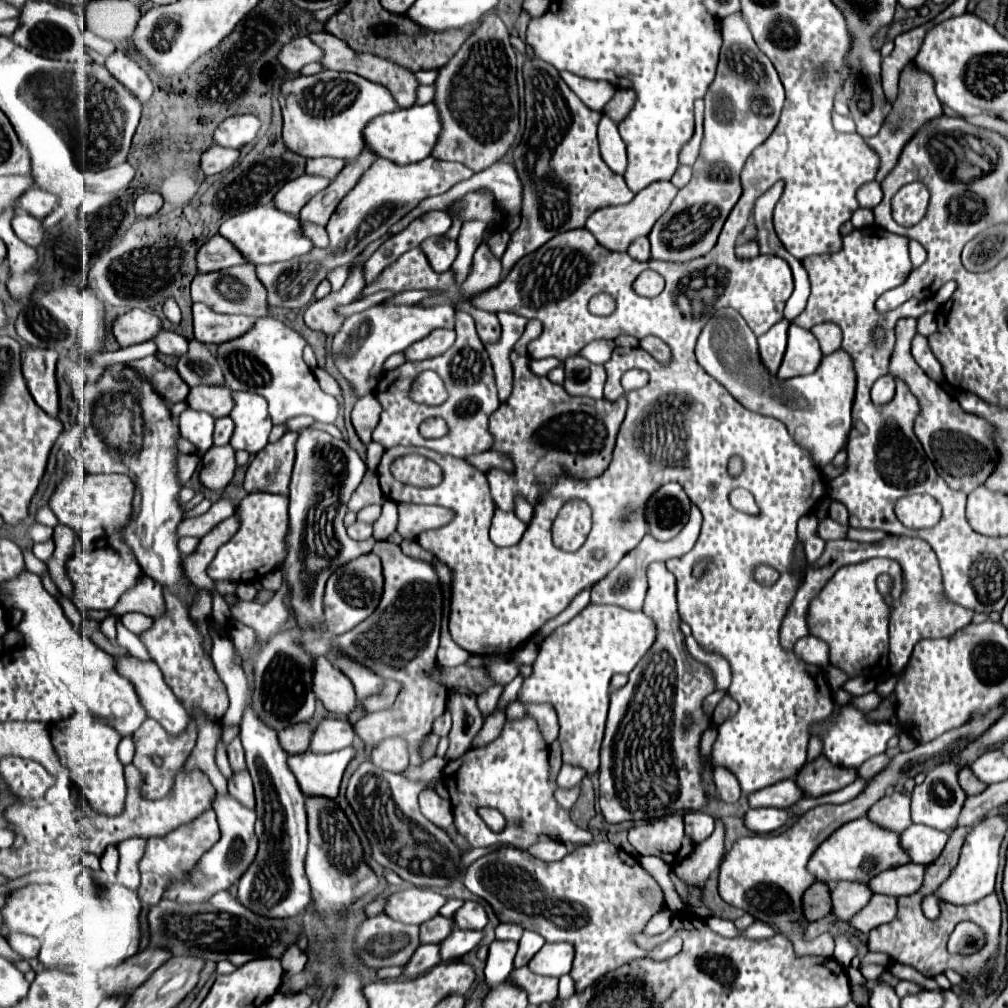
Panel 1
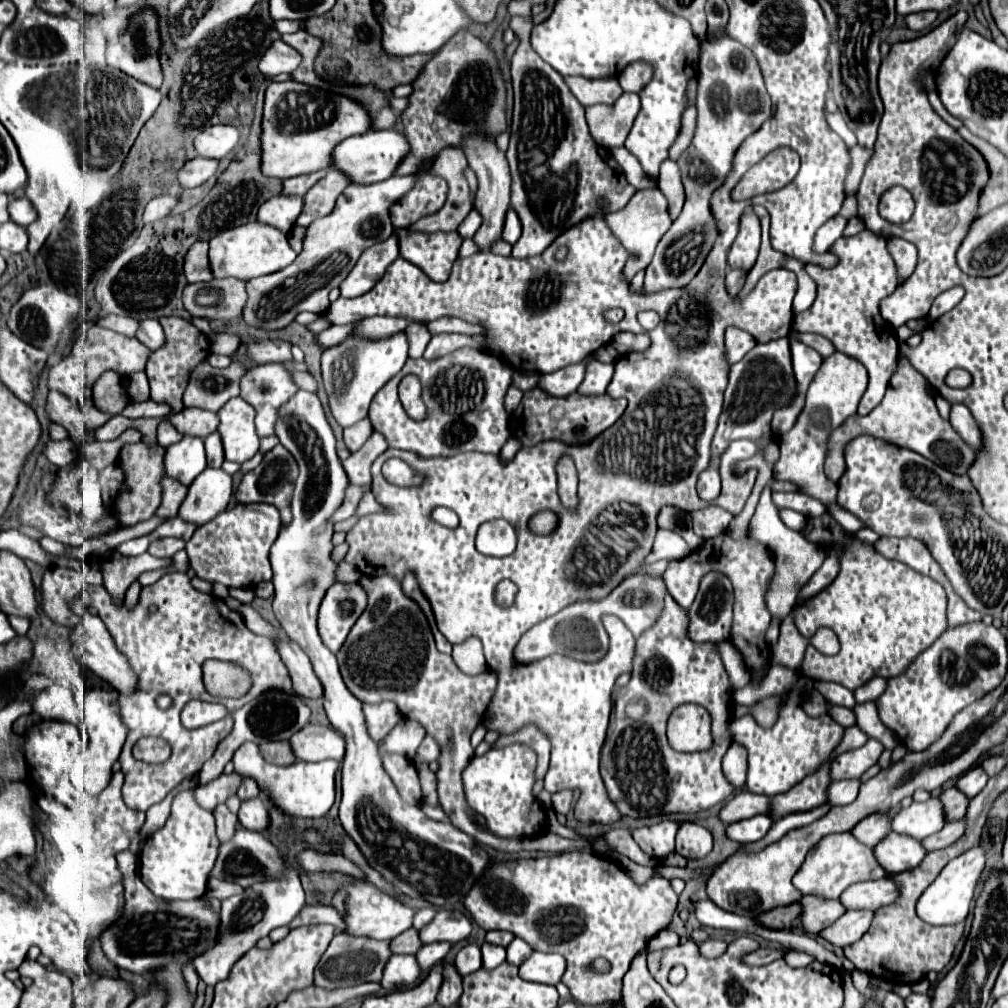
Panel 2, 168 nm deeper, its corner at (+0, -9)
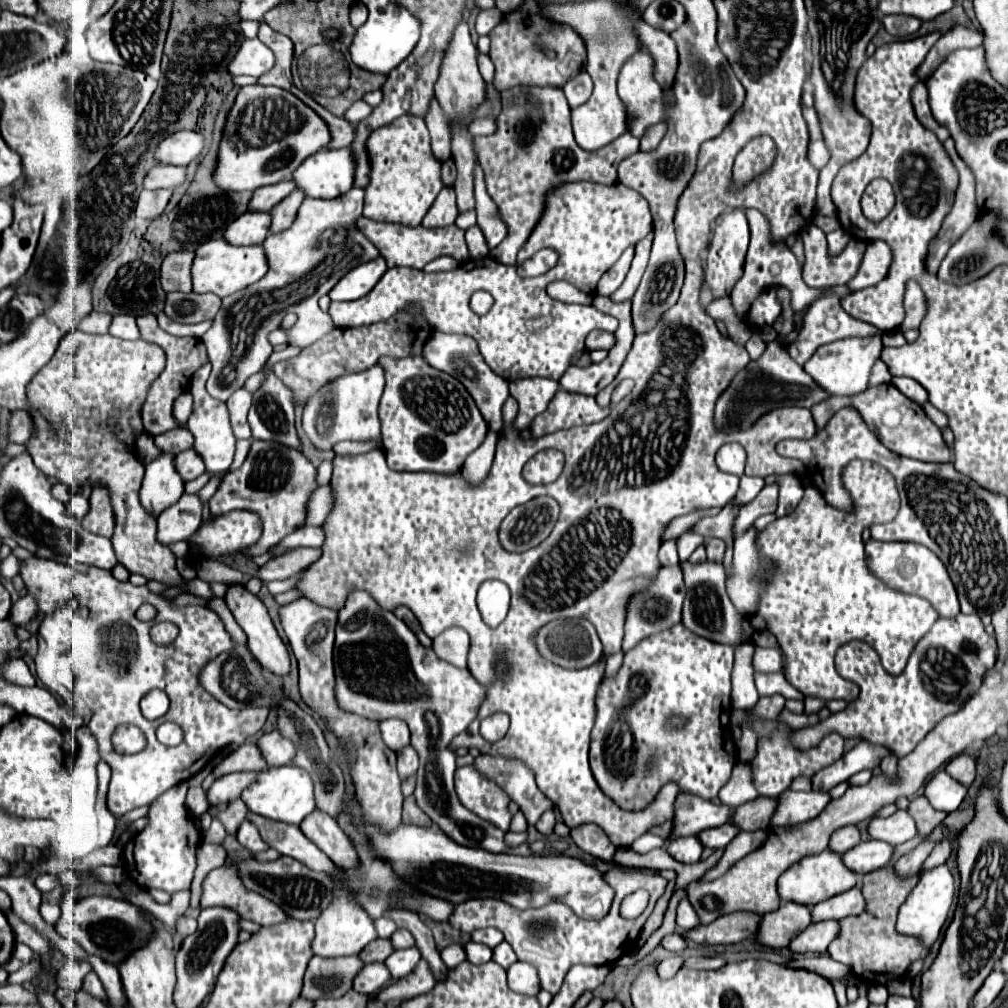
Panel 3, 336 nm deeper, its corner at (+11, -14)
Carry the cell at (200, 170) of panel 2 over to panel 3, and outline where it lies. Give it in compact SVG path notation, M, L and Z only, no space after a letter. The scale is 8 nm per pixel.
M157 164L153 166L145 178L143 178L143 188L147 190L157 190L157 188L175 188L185 180L185 168L183 166L167 166L167 164Z

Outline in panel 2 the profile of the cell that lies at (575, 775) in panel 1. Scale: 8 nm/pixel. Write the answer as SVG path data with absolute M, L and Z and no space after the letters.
M564 789L564 791L558 791L556 795L552 795L552 807L556 813L568 813L572 809L572 791Z

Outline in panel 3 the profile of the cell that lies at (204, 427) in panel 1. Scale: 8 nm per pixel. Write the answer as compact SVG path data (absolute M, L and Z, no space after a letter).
M161 454L145 466L145 478L139 490L141 506L151 514L159 516L165 508L179 502L183 496L183 480L173 466L175 454Z

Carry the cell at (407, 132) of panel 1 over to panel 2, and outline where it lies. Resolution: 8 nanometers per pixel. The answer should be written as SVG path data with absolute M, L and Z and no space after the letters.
M396 127L370 129L362 135L354 135L342 141L342 145L334 149L334 161L338 161L338 169L342 169L344 173L350 173L350 179L354 183L376 183L392 177L396 173L398 163L402 163L402 159L408 153L410 153L410 143L400 129Z

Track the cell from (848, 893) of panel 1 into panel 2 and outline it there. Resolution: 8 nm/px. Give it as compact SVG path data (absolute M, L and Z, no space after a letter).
M816 895L802 897L802 925L808 933L820 933L822 929L830 927L836 919L840 919L846 913L846 907L840 903L840 899L824 899Z

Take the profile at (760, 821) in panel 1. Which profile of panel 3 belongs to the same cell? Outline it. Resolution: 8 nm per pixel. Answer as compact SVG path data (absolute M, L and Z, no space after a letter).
M727 822L727 826L723 824L723 826L717 826L717 828L703 830L701 834L697 834L697 838L699 838L699 842L703 846L717 850L717 848L725 848L735 838L737 832L739 832L739 828L735 824L731 824L731 822Z

